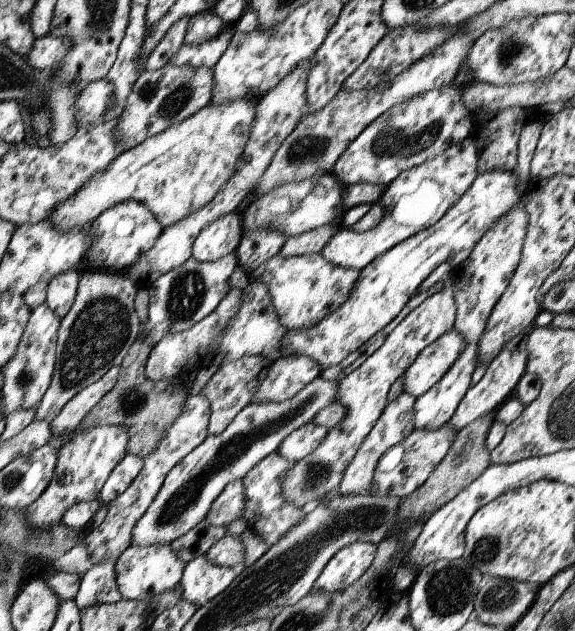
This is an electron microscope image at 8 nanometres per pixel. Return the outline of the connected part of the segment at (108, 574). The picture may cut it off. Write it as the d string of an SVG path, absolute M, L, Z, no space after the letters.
M106 559L90 567L80 578L80 591L75 602L79 610L95 605L114 604L123 599L116 581L115 559Z

